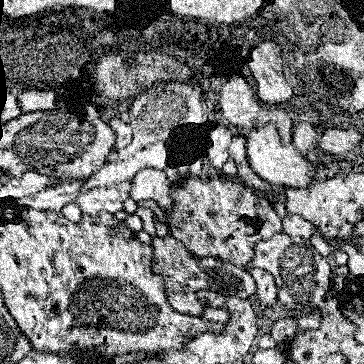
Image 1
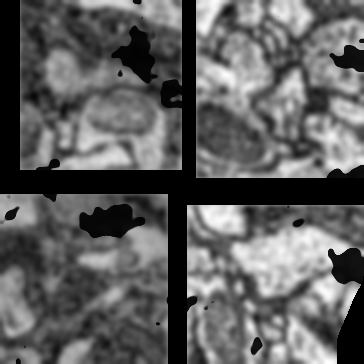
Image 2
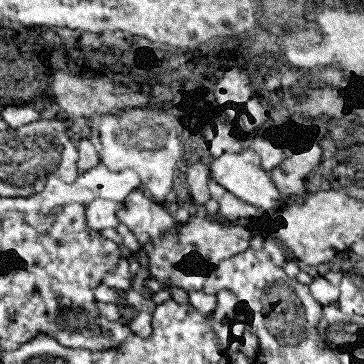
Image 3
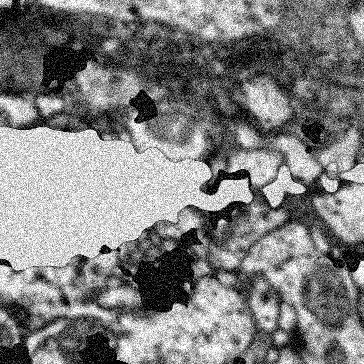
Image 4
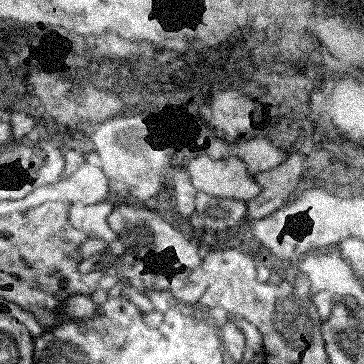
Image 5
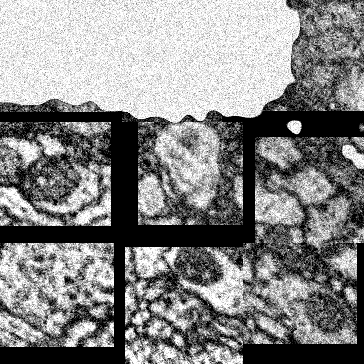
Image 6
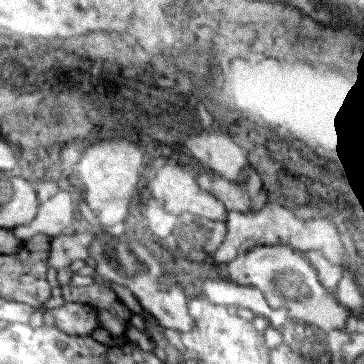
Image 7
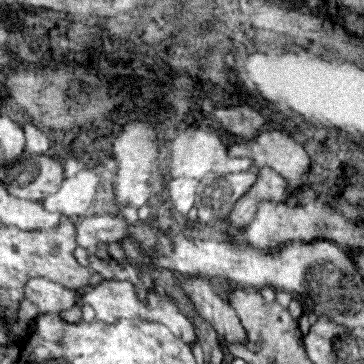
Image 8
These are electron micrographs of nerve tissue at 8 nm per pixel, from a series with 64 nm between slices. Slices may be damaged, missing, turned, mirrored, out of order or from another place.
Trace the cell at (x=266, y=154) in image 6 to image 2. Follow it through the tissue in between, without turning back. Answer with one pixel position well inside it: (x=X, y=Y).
(x=8, y=293)

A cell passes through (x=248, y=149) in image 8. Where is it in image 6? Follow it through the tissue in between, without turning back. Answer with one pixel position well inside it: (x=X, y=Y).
(x=312, y=187)

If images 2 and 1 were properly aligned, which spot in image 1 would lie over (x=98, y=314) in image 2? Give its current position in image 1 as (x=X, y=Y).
(x=352, y=112)

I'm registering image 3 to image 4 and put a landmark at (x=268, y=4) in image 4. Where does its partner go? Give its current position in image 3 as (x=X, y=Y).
(x=238, y=8)

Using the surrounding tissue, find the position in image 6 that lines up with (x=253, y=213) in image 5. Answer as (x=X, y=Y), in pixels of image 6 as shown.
(x=313, y=242)

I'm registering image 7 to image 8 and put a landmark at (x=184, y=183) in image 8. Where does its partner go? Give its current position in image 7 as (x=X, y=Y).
(x=159, y=211)

